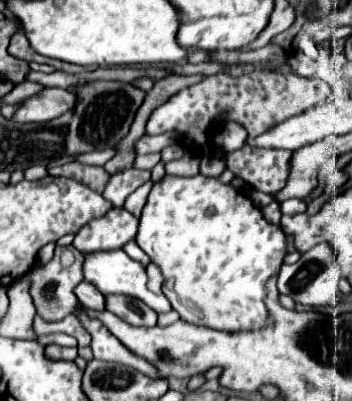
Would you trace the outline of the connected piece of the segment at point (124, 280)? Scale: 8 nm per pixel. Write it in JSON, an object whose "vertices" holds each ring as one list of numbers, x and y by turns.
{"vertices":[[115,249,109,253,85,253,83,255,83,275,85,275,85,281,93,283,103,295,123,293,123,295,137,297,137,299,145,301,157,313,171,311,171,303,167,301,165,295,155,295,147,289,147,273,145,273,143,265,133,261,123,249]]}

